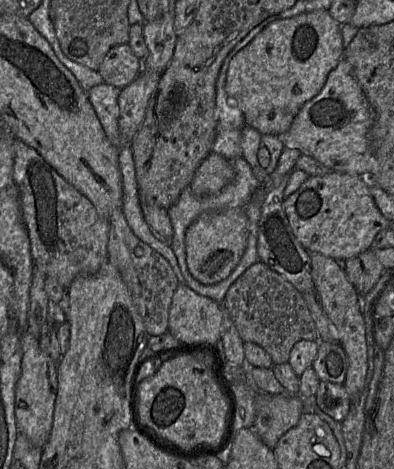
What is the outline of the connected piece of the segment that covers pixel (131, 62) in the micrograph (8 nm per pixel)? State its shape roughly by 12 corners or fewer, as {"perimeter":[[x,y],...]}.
{"perimeter":[[128,43],[111,48],[98,68],[123,89],[142,69]]}

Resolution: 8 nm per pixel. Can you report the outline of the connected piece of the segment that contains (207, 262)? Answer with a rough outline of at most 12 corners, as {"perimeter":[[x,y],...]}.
{"perimeter":[[245,207],[205,211],[185,233],[192,276],[226,279],[244,254]]}

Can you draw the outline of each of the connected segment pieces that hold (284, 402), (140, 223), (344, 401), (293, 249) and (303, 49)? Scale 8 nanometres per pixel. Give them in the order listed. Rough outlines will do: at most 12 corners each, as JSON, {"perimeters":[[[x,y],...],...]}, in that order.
{"perimeters":[[[256,391],[253,428],[274,449],[303,413],[300,395]],[[131,146],[119,148],[125,219],[134,234],[167,259],[186,284],[171,246],[144,220]],[[320,381],[314,399],[340,423],[350,410],[344,384]],[[290,176],[270,190],[259,222],[260,261],[301,294],[313,292],[310,253],[283,208]],[[328,10],[274,21],[225,92],[261,135],[289,130],[344,51]]]}

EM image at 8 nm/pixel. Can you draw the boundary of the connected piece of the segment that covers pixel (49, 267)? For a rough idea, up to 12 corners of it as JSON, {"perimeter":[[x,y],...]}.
{"perimeter":[[14,145],[35,268],[66,290],[108,262],[108,220]]}

